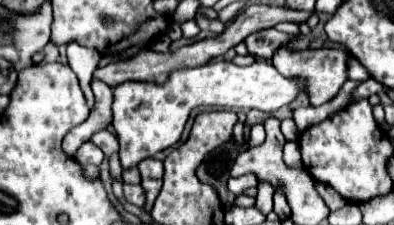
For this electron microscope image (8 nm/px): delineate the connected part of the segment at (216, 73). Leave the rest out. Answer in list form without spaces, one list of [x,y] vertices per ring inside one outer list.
[[[230,60],[208,62],[198,68],[184,68],[170,72],[164,84],[160,82],[122,82],[114,88],[114,128],[120,142],[122,168],[132,168],[140,160],[150,158],[170,146],[174,146],[184,130],[190,112],[196,106],[244,112],[252,109],[274,112],[284,104],[290,104],[302,90],[300,80],[286,80],[276,68],[264,60],[256,60],[252,66],[240,68]]]

